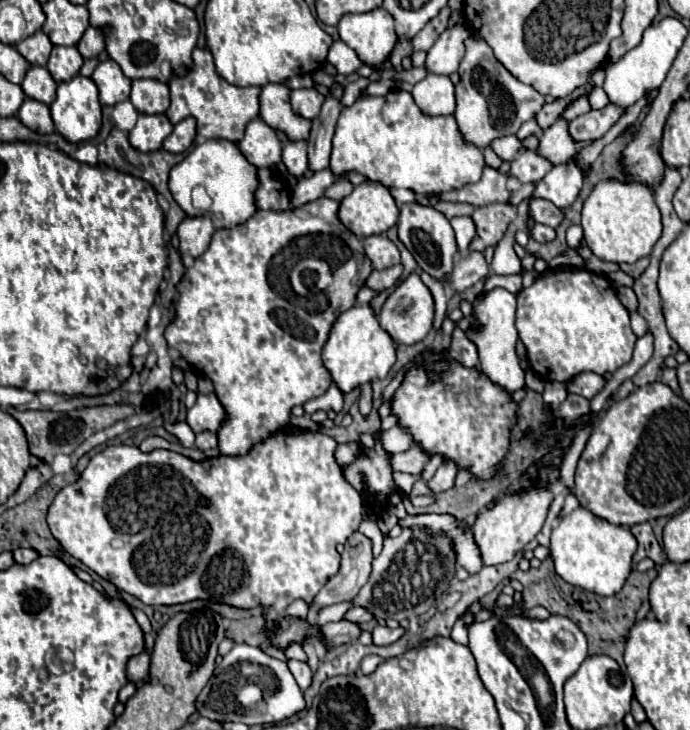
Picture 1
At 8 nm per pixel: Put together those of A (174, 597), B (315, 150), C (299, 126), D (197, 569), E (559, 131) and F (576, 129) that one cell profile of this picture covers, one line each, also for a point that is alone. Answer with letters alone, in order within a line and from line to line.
A D
B
C
E
F

